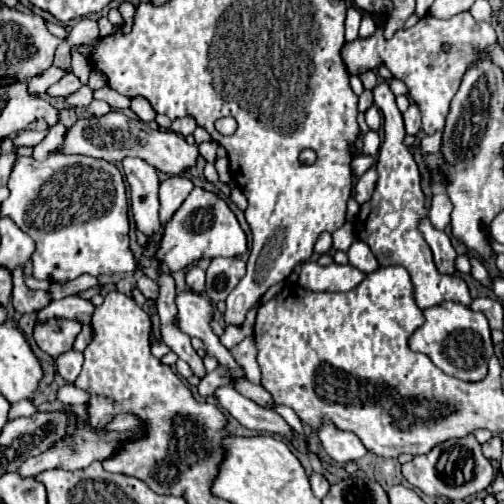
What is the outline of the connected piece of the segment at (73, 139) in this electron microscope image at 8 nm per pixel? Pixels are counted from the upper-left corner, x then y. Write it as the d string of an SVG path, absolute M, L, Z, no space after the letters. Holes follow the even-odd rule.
M108 112L106 116L88 116L88 118L78 118L64 134L62 144L54 150L56 154L84 154L92 158L102 158L106 162L120 162L126 156L138 156L156 170L164 174L182 174L190 166L196 164L198 158L198 146L188 144L180 134L176 132L162 132L150 128L146 122L136 120L136 118L126 118L122 112ZM94 124L96 124L96 134L94 134Z

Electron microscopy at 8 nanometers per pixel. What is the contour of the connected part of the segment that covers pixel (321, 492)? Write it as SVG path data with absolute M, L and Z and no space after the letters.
M312 474L312 476L310 476L310 482L312 482L312 490L314 490L314 496L316 496L316 498L324 498L324 496L328 494L330 484L326 482L324 476L320 476L320 474Z

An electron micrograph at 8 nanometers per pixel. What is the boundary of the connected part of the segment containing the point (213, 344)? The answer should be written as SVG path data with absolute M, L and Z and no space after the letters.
M184 292L184 294L176 296L176 306L178 306L178 326L180 326L180 330L184 330L190 336L200 338L204 342L206 354L216 358L218 364L230 372L232 380L242 378L244 376L242 366L238 366L234 356L230 354L230 350L220 344L218 336L214 334L214 330L210 326L212 318L214 318L214 312L216 312L214 304L210 300L206 300L206 296Z

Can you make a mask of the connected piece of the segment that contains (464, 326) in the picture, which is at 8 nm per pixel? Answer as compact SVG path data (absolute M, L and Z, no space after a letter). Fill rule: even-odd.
M442 302L424 310L426 322L410 336L408 344L414 352L426 354L444 374L460 380L482 380L488 372L488 360L494 356L488 320L482 312L474 312L458 302ZM446 340L446 346L444 346ZM446 348L446 356L444 356Z

